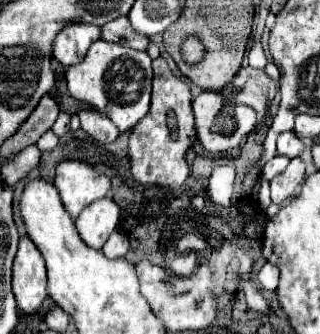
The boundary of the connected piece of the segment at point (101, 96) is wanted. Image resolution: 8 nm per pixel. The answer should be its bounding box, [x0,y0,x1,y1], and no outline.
[67,41,151,133]

